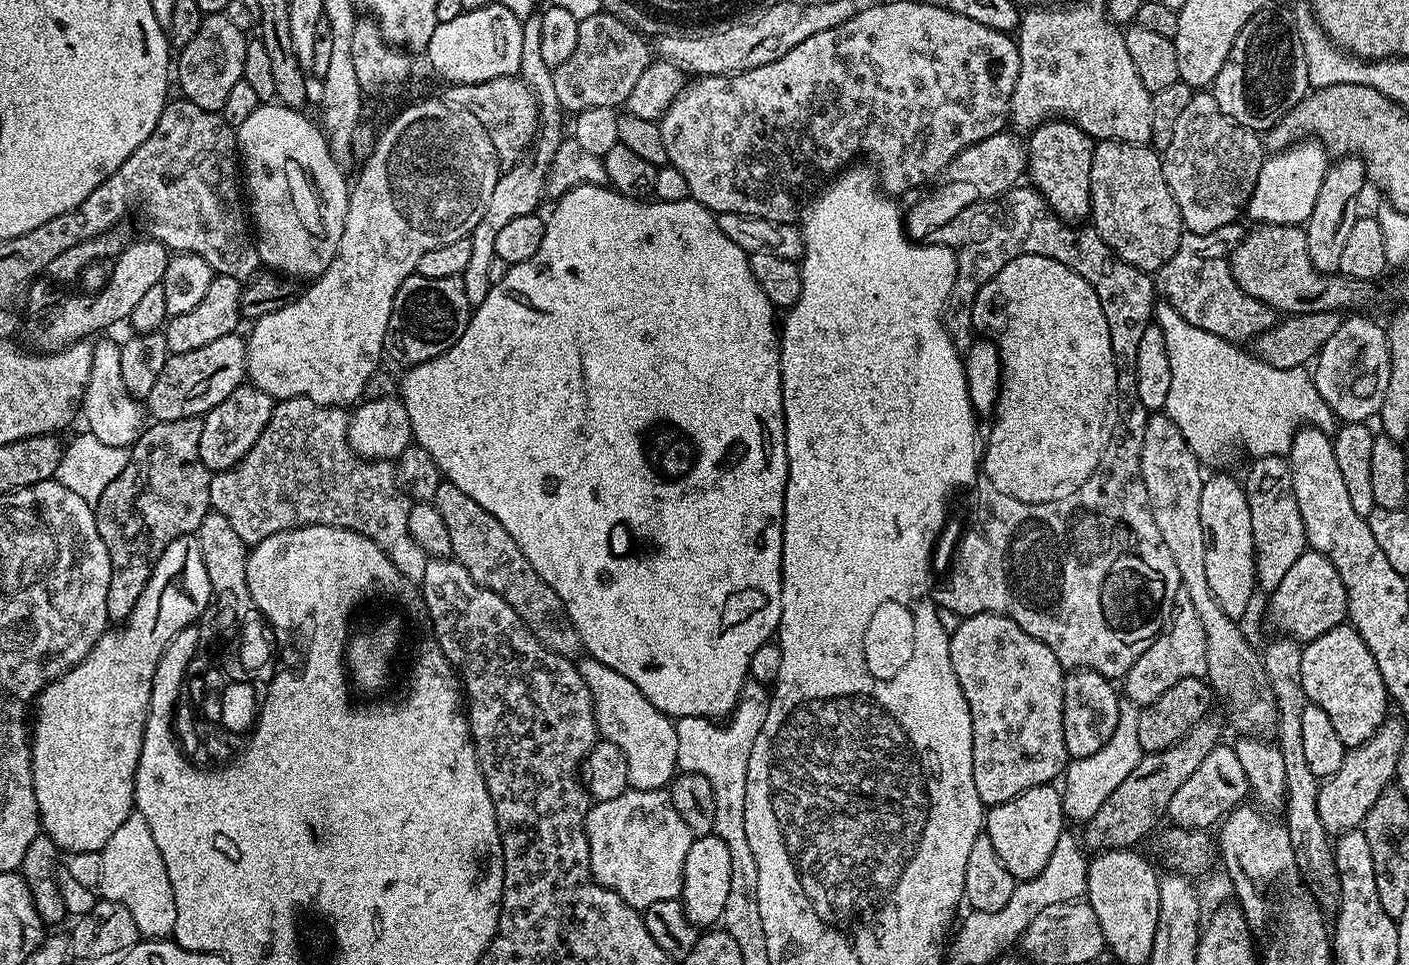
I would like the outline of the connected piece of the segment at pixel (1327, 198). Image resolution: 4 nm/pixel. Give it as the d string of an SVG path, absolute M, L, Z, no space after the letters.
M1355 154L1333 159L1329 163L1322 190L1318 190L1318 202L1314 202L1314 210L1304 228L1306 250L1310 250L1310 262L1317 272L1339 273L1350 230L1354 230L1354 222L1358 219L1356 199L1367 180L1368 172L1364 169L1364 162Z

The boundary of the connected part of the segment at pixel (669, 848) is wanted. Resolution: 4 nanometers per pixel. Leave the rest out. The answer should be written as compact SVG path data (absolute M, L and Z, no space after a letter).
M629 787L627 792L618 794L618 798L595 801L589 807L588 815L584 817L584 833L590 846L592 879L602 887L614 890L614 894L618 894L622 902L637 910L643 910L654 906L654 902L680 899L686 853L689 852L694 837L690 826L682 822L682 814L674 810L674 802L667 791Z

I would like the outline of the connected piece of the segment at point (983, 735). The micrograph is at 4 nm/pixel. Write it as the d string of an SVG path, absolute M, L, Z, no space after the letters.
M981 612L979 616L970 616L959 621L960 624L951 633L948 649L954 666L954 674L964 691L968 703L968 713L972 715L972 769L974 770L974 786L978 790L978 798L986 806L1004 804L1012 800L1027 788L1037 788L1039 784L1055 781L1055 776L1065 771L1070 757L1064 745L1064 677L1065 669L1058 658L1040 640L1026 634L1013 620L1006 616L998 616L991 612Z

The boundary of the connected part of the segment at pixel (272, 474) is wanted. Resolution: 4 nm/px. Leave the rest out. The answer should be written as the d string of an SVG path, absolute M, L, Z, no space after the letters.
M305 396L279 401L273 407L268 428L262 430L258 442L254 442L254 446L230 470L213 475L210 482L212 508L234 526L238 538L249 546L270 538L270 534L295 530L307 524L346 522L347 528L374 541L378 550L398 566L398 574L402 574L409 585L419 585L430 557L410 534L410 501L389 461L365 460L356 455L348 441L349 419L349 413L343 407L319 404Z

